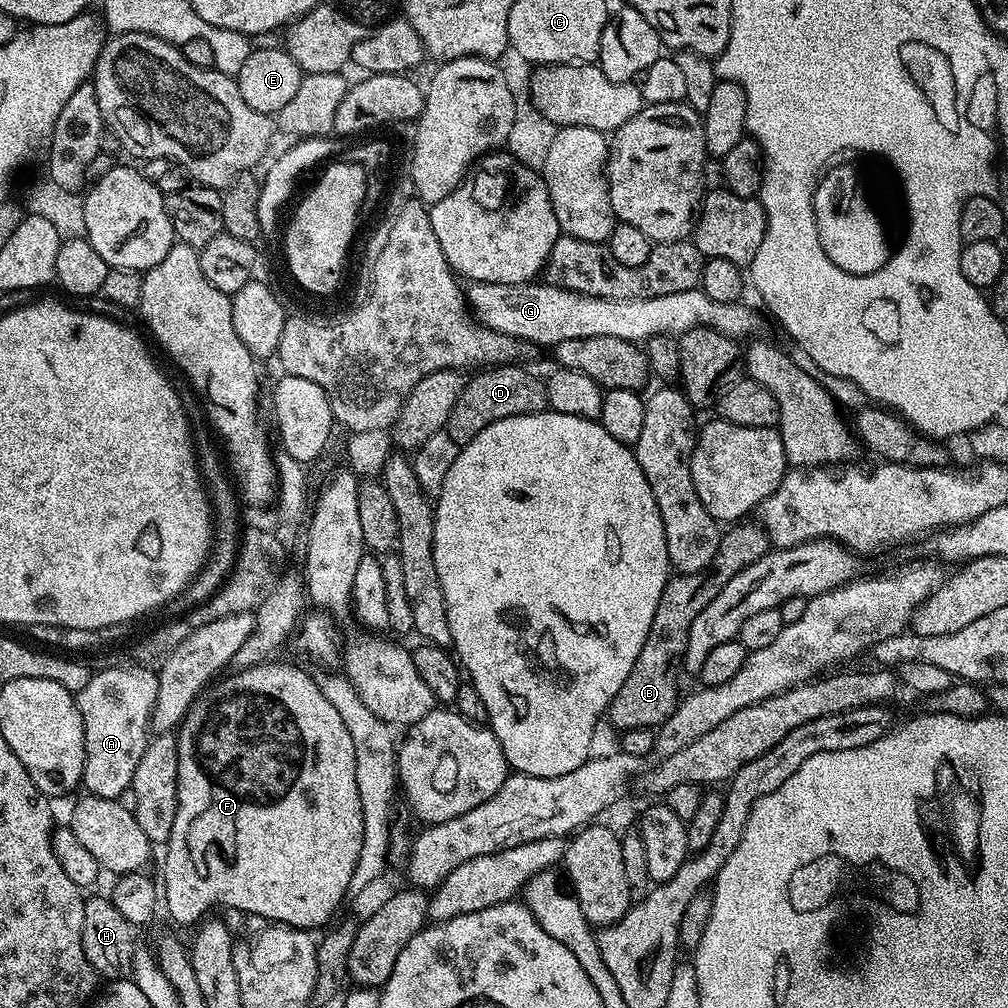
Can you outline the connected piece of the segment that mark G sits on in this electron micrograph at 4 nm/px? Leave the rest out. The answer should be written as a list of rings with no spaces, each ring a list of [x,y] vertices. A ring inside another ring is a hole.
[[[472,282],[467,285],[466,299],[469,309],[485,328],[526,340],[533,346],[555,346],[572,338],[594,338],[596,335],[644,342],[648,337],[658,334],[679,338],[695,328],[713,328],[734,341],[744,342],[755,337],[760,328],[759,314],[754,309],[747,308],[744,302],[714,302],[714,298],[710,298],[699,288],[682,290],[682,294],[662,294],[662,298],[611,300],[583,296],[565,288],[555,288],[547,282]]]

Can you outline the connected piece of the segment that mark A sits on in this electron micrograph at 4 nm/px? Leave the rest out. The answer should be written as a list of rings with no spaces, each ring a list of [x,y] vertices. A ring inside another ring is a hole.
[[[129,662],[121,668],[93,671],[86,686],[75,693],[78,714],[82,714],[86,762],[82,788],[87,795],[120,800],[131,789],[134,770],[150,739],[152,711],[158,698],[159,675],[151,667]]]

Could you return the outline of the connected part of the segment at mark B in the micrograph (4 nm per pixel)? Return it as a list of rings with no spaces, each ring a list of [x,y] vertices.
[[[737,523],[735,526],[729,527],[732,528],[729,532],[727,529],[721,535],[720,548],[705,568],[697,572],[676,574],[669,579],[668,585],[662,590],[662,598],[658,602],[654,622],[650,622],[650,634],[642,646],[642,654],[638,654],[638,662],[634,666],[634,670],[630,670],[630,678],[626,678],[622,690],[618,690],[618,694],[614,694],[614,698],[608,704],[606,716],[607,719],[612,719],[614,727],[620,728],[619,730],[652,728],[661,724],[666,718],[670,718],[670,714],[674,714],[678,703],[676,667],[681,667],[684,658],[686,638],[690,634],[690,622],[694,622],[694,618],[698,618],[698,614],[702,614],[702,610],[706,606],[710,606],[714,594],[718,594],[718,590],[722,590],[722,586],[726,586],[726,582],[730,582],[730,578],[734,578],[734,574],[738,574],[746,566],[758,562],[758,558],[762,558],[770,551],[768,533],[760,527],[759,523],[748,523]]]

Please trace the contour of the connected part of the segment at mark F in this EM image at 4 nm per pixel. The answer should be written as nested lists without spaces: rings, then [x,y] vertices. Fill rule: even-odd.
[[[274,663],[252,665],[241,672],[225,675],[219,682],[213,683],[196,697],[195,704],[184,715],[184,720],[175,733],[178,742],[178,810],[174,826],[170,830],[170,838],[163,849],[165,852],[162,904],[163,907],[168,907],[168,916],[176,924],[195,925],[211,913],[208,912],[211,908],[221,904],[222,907],[233,908],[236,912],[249,912],[252,916],[261,916],[264,922],[316,930],[319,924],[326,923],[335,914],[340,903],[345,903],[350,876],[357,865],[363,838],[361,799],[358,798],[357,779],[354,774],[353,739],[350,738],[341,715],[330,706],[329,699],[315,684],[311,671],[303,672],[296,664]]]

